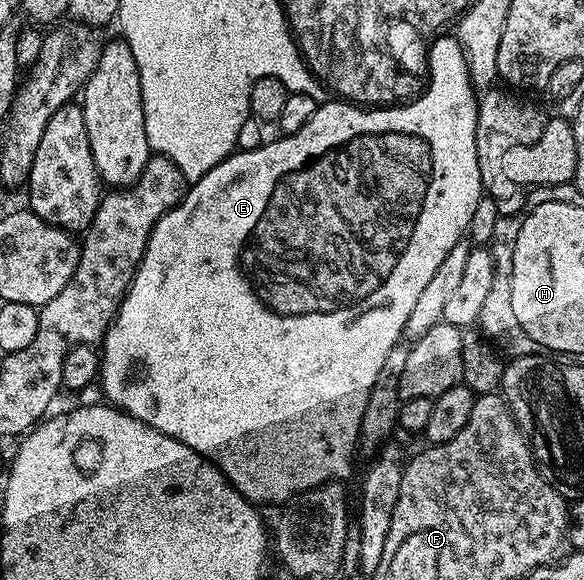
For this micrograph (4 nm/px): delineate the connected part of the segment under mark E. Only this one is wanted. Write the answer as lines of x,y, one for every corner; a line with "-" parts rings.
448,35
437,36
433,41
430,50
430,80
426,88
415,99
401,104
399,107
361,107
351,104
343,99
331,99
325,103
317,104
314,115
310,115
310,123
302,127
302,131
277,136
277,141
270,140
263,143
256,150
246,150
244,152
233,152
232,156
225,161
217,161
214,168
206,171
202,179
191,182
190,188
185,192
184,198
178,205
175,205
166,215
162,217
152,229
152,235
148,240
148,245
144,249
144,258
140,261
139,268
136,269
135,276
132,277
132,284
128,287
128,294
120,304
120,312
117,313
115,321
111,328
105,334
102,343
102,360
100,362
100,375
98,381
103,386
107,400
117,409
123,409
134,419
162,431
162,435
170,435
186,447
198,451
207,461
213,461
217,467
224,472
226,479
236,488
247,501
255,503
257,506
276,505
287,503
300,496
308,489
316,489
320,485
326,485
330,481
340,481
352,469
352,456
357,455
358,446
361,444
360,428
362,427
362,417
366,412
367,400
370,399
371,388
377,382
378,371
382,368
382,363
389,358
390,351
401,344
404,335
404,324
406,319
410,319
410,311
414,307
414,302
418,299
419,293
426,288
426,283
430,283
434,271
446,259
450,247
458,243
465,236
464,232
468,229
468,224
472,221
472,216
476,213
476,208
480,205
480,197
484,193
484,185
480,182
480,172
478,171
478,151
476,150
476,106
478,104
477,94
474,92
472,79
468,75
468,60
464,58
464,49
455,36

